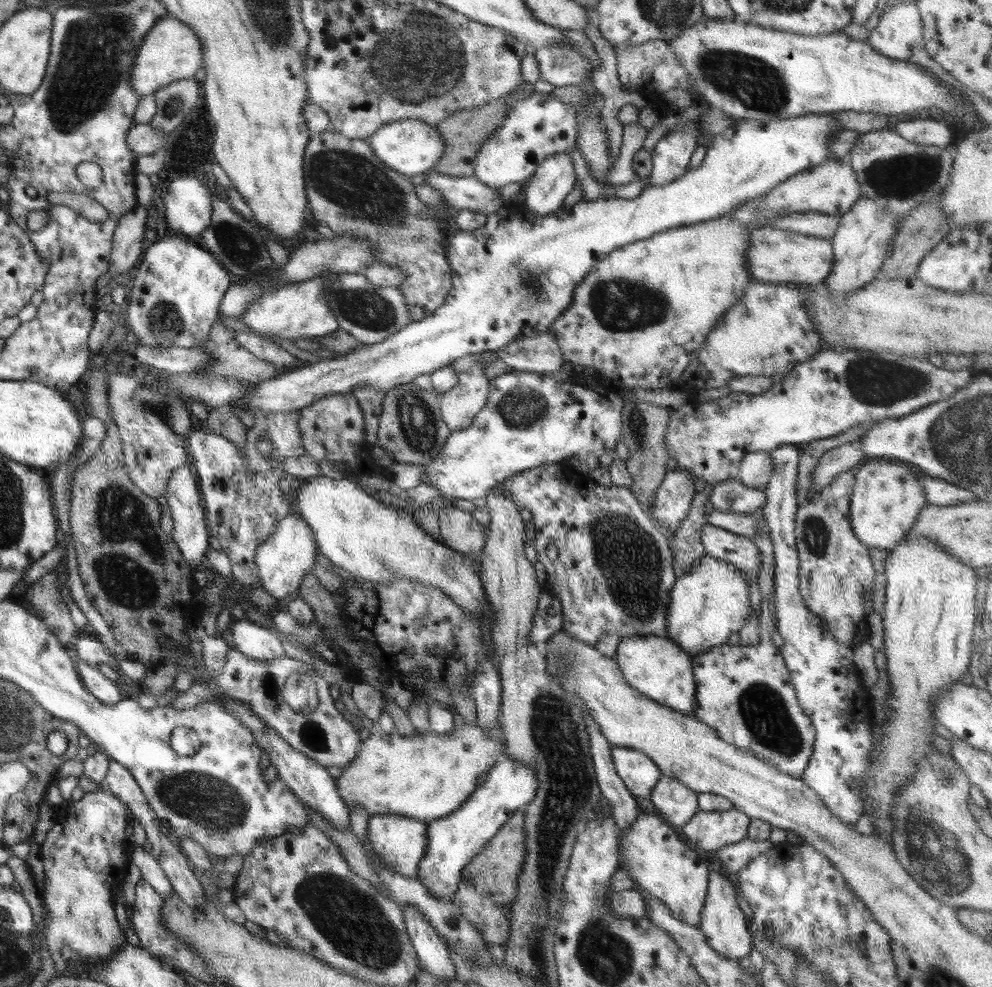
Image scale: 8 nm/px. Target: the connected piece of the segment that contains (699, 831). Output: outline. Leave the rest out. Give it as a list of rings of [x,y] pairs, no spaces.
[[[732,808],[728,811],[699,811],[682,827],[684,836],[700,849],[719,850],[747,838],[751,818]]]

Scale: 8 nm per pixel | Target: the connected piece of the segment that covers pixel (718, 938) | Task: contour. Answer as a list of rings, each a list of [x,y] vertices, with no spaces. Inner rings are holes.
[[[712,868],[709,873],[705,905],[702,907],[701,923],[698,926],[704,932],[706,942],[714,952],[718,952],[720,956],[726,956],[728,960],[739,962],[752,950],[752,938],[748,931],[749,924],[744,912],[738,907],[737,895],[732,882],[728,880],[727,876]]]

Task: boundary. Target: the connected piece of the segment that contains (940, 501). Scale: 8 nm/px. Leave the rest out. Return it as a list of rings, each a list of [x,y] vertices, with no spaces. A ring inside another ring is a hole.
[[[927,475],[918,478],[918,481],[920,481],[920,485],[926,493],[926,501],[930,505],[957,505],[976,500],[974,493],[941,478]]]

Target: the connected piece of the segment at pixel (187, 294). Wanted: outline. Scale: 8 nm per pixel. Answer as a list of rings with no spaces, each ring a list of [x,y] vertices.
[[[182,234],[180,236],[166,236],[162,239],[155,241],[152,245],[150,245],[146,249],[146,253],[142,258],[141,262],[138,262],[136,265],[137,274],[136,278],[134,278],[134,284],[132,284],[132,290],[130,289],[130,297],[128,303],[128,316],[126,316],[126,326],[128,326],[130,335],[135,335],[136,341],[135,343],[131,343],[132,345],[140,346],[140,347],[149,347],[149,348],[161,348],[161,347],[175,347],[175,348],[193,348],[202,345],[210,335],[212,328],[219,319],[220,314],[220,304],[224,297],[224,292],[230,288],[232,284],[230,276],[228,276],[228,272],[222,268],[222,264],[212,256],[212,254],[206,250],[203,245],[194,244],[190,238],[184,238]]]

